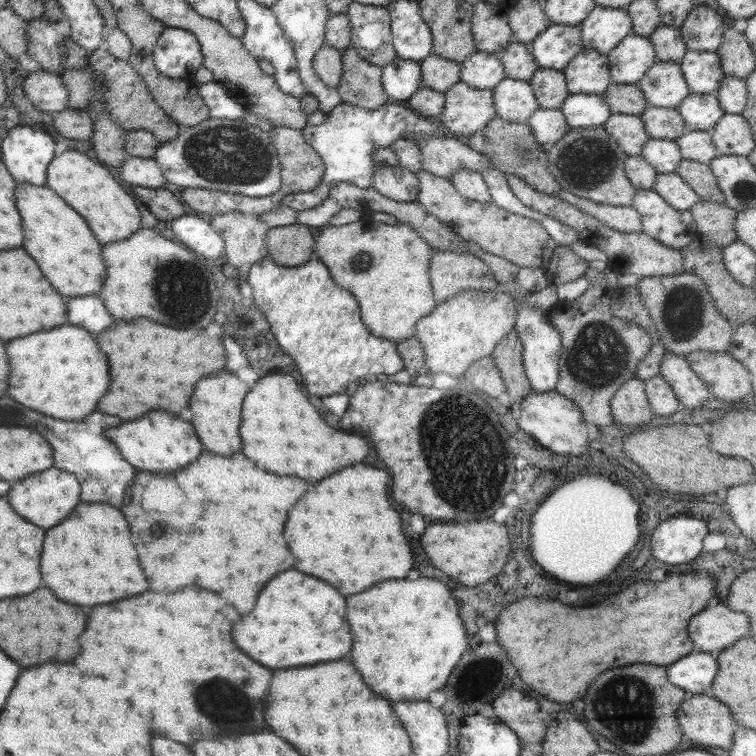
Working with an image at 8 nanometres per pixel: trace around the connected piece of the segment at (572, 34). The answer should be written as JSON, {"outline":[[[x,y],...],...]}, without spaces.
{"outline":[[[551,24],[529,44],[530,54],[541,68],[561,71],[582,49],[578,26]]]}

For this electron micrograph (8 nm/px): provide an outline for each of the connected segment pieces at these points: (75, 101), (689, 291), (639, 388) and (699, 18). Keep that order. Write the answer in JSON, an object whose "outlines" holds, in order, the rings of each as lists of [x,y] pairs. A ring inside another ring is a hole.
{"outlines":[[[[76,69],[65,70],[59,74],[58,79],[66,88],[68,108],[88,108],[93,99],[93,76],[92,72],[76,72]]],[[[682,272],[662,278],[643,278],[636,287],[656,336],[667,352],[680,356],[693,351],[727,352],[734,326],[718,314],[706,286],[697,276]]],[[[635,376],[619,386],[609,399],[609,406],[615,425],[643,426],[653,415],[645,396],[644,381]]],[[[697,6],[689,11],[678,31],[687,49],[715,53],[725,26],[726,22],[713,9]]]]}

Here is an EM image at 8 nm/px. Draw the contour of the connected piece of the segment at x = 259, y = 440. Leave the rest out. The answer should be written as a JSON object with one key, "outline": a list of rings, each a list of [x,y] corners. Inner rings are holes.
{"outline":[[[271,374],[259,378],[245,394],[240,422],[241,452],[265,472],[317,482],[367,456],[365,440],[329,428],[291,376]]]}

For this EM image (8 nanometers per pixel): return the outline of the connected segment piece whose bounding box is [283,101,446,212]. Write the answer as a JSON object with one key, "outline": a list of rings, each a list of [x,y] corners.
{"outline":[[[387,102],[375,110],[353,106],[349,103],[341,103],[325,113],[325,122],[319,126],[305,125],[301,129],[303,140],[319,155],[323,161],[323,176],[317,186],[303,193],[295,193],[283,200],[283,205],[299,212],[316,208],[325,200],[329,186],[333,182],[347,182],[366,189],[371,186],[374,166],[371,153],[378,147],[391,146],[391,142],[401,139],[403,132],[410,132],[410,138],[415,143],[421,139],[427,140],[431,136],[446,135],[436,127],[436,121],[419,117],[411,109],[406,109],[396,104]]]}

